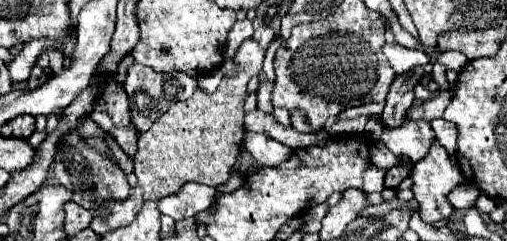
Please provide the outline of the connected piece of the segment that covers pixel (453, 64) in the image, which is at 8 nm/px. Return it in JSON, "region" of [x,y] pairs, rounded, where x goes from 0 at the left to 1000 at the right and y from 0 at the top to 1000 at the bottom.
{"region":[[[844,216],[844,224],[848,224],[848,241],[856,241],[864,266],[876,270],[882,290],[907,299],[911,274],[923,257],[923,241],[919,241],[915,224],[907,224],[907,216],[872,216],[872,224],[864,224],[864,216]]]}

